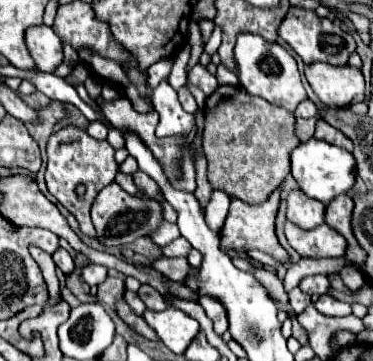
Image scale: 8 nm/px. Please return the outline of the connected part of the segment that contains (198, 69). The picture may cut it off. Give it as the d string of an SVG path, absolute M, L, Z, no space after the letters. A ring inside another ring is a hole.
M200 63L194 65L192 71L188 73L188 83L194 85L194 87L198 87L198 89L202 89L202 91L206 93L206 97L218 89L218 81L216 81L216 77L210 75L208 69L202 67Z

